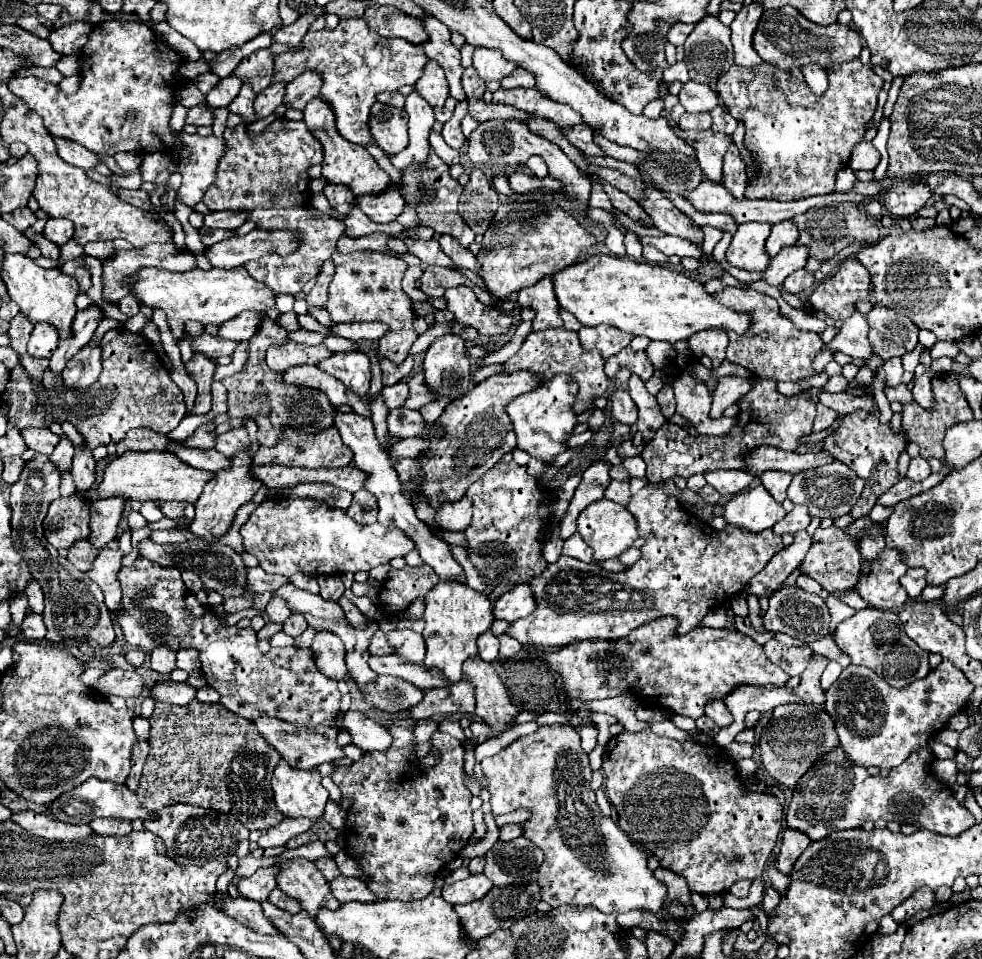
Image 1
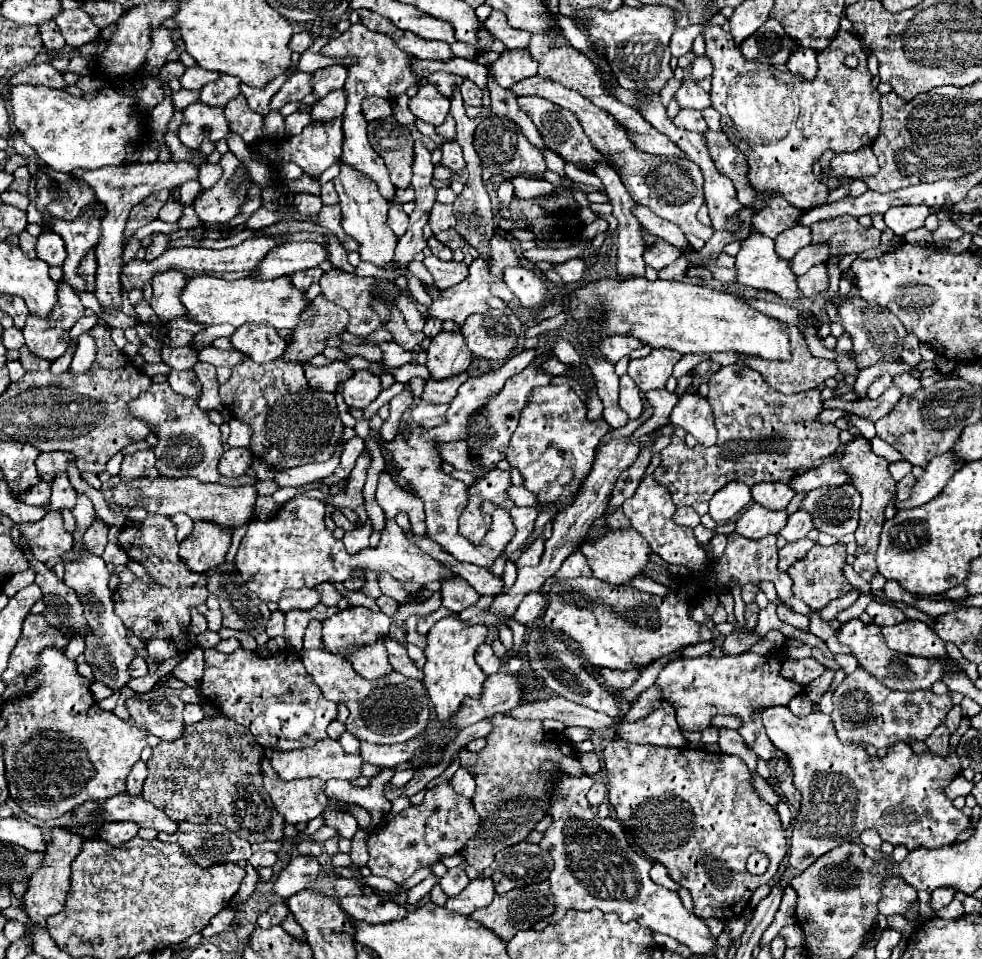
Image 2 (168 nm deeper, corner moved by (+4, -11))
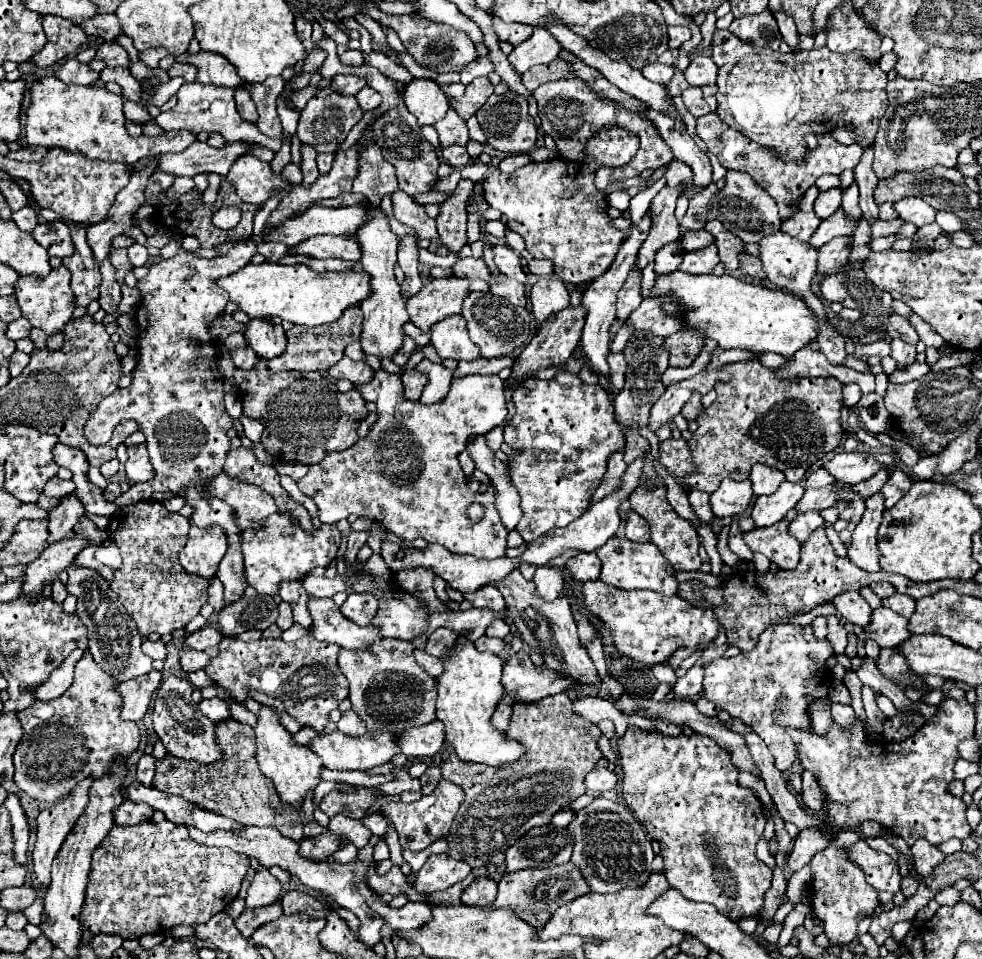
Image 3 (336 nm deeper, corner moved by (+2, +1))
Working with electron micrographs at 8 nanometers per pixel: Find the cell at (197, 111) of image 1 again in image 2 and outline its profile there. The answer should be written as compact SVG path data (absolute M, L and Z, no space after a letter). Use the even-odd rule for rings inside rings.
M194 102L184 108L184 120L178 128L178 138L186 148L196 150L206 138L218 142L226 138L228 132L230 126L224 116L224 108L212 108L202 102Z

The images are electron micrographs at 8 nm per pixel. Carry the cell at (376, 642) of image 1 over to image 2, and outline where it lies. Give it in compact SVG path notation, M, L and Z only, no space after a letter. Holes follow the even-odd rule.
M386 638L384 640L386 644L386 650L388 650L388 656L390 656L390 664L396 672L408 676L408 678L416 678L416 680L424 680L424 672L420 668L416 668L416 664L412 664L408 652L392 638Z

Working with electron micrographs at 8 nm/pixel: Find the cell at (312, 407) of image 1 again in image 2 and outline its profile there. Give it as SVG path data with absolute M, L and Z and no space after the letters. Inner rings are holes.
M246 358L244 364L232 368L230 380L220 386L220 396L228 412L254 430L250 452L274 470L326 462L342 438L344 424L338 416L334 394L316 396L314 390L308 388L300 364L282 362L282 358L256 364Z

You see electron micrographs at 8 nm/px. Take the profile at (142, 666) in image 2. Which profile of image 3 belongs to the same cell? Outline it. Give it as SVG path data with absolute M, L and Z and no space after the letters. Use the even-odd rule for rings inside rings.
M144 640L142 652L146 656L150 656L152 660L164 660L166 658L166 646L162 640Z

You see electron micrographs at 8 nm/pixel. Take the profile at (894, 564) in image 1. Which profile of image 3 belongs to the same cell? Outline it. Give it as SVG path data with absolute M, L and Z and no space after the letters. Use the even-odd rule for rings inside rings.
M896 592L896 594L892 594L890 598L884 598L884 600L882 600L882 606L894 610L894 612L900 614L900 616L910 618L910 616L914 614L914 610L916 610L916 600L910 598L910 596L906 596L906 594Z

